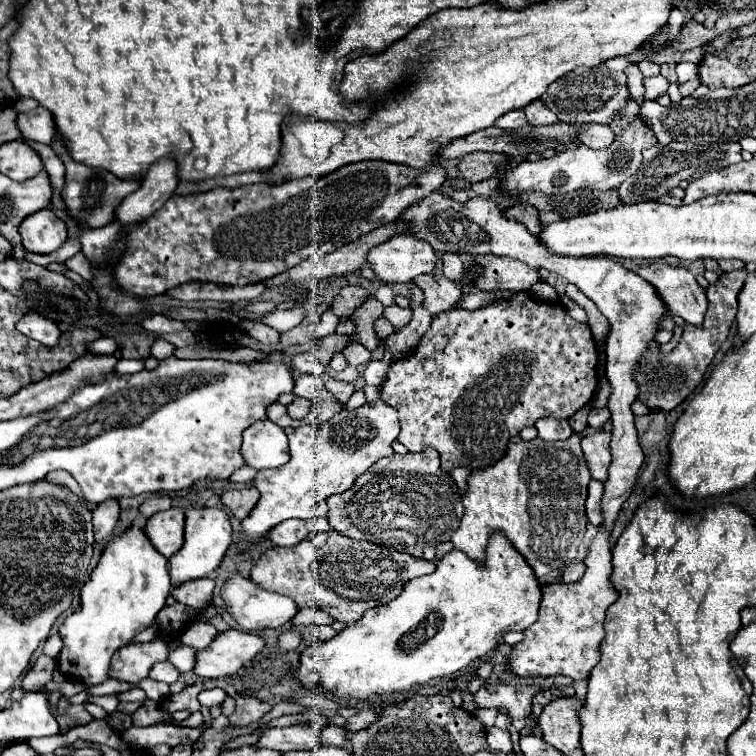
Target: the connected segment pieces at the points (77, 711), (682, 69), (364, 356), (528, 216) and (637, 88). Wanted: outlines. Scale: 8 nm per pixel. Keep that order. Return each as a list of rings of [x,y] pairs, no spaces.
[[[84,704],[70,705],[63,715],[53,715],[59,723],[60,734],[65,734],[70,729],[86,725],[94,718],[86,711]]]
[[[678,63],[676,73],[678,73],[680,83],[690,81],[690,79],[698,79],[698,65],[696,63]]]
[[[348,343],[342,353],[344,353],[348,365],[354,365],[354,367],[366,365],[371,358],[371,352],[362,343]]]
[[[518,203],[514,207],[510,207],[506,213],[504,213],[508,219],[516,219],[520,221],[522,225],[526,225],[534,235],[540,235],[540,221],[538,221],[538,209],[532,207],[530,203]]]
[[[630,63],[626,67],[626,77],[628,77],[628,93],[630,93],[630,99],[642,103],[644,101],[644,91],[646,91],[644,89],[644,75],[642,75],[642,71],[634,63]]]

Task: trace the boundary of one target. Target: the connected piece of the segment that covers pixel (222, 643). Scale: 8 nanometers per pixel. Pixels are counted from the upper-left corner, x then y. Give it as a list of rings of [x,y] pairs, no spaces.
[[[228,629],[204,649],[196,651],[194,673],[204,679],[218,679],[236,673],[242,663],[252,661],[266,641],[256,633],[244,633],[238,629]]]

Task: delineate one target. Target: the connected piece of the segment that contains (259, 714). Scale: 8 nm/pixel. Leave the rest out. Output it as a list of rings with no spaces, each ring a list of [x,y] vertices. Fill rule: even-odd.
[[[228,692],[235,699],[235,711],[234,715],[229,717],[232,725],[238,725],[238,727],[248,727],[252,723],[258,723],[262,721],[268,713],[270,713],[270,705],[268,703],[262,703],[254,697],[242,697],[236,692]]]

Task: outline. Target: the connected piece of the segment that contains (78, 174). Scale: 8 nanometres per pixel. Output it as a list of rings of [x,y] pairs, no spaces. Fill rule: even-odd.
[[[56,139],[52,141],[52,149],[56,149],[56,153],[62,157],[64,165],[66,165],[66,185],[62,189],[62,199],[66,203],[70,217],[74,217],[74,221],[78,221],[78,223],[86,223],[90,227],[108,225],[112,221],[114,209],[122,203],[124,197],[128,197],[140,185],[138,181],[120,181],[120,179],[112,177],[112,173],[88,169],[86,165],[80,165],[80,163],[68,159],[68,153],[64,153],[64,147]]]

